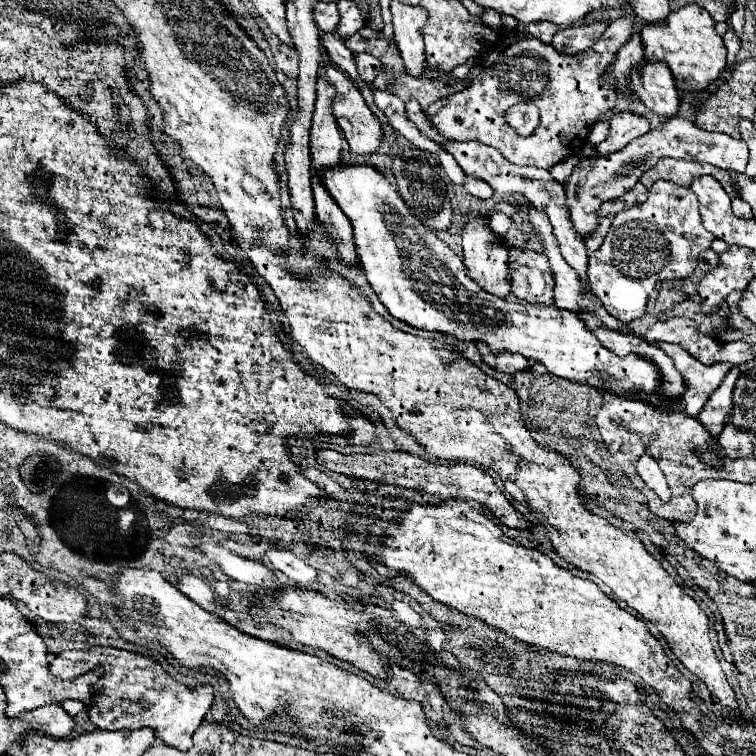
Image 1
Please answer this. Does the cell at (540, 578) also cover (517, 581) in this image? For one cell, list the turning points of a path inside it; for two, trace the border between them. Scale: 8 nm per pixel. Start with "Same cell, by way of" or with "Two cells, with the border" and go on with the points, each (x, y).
Same cell, by way of (529, 578)

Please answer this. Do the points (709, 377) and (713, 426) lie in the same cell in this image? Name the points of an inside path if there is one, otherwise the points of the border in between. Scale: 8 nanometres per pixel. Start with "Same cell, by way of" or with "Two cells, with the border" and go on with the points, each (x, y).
Two cells, with the border (697, 418), (708, 398), (720, 387), (722, 380), (733, 368), (733, 365)

